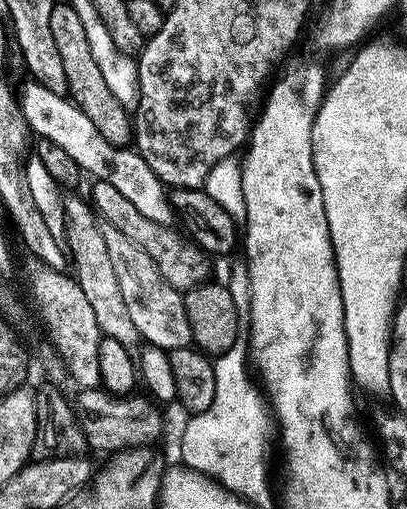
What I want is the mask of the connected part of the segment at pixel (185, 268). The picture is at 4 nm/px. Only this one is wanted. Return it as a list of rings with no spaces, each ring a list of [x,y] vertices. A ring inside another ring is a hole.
[[[94,181],[92,185],[94,190],[91,200],[100,217],[115,228],[119,228],[123,236],[135,240],[135,244],[139,244],[139,248],[143,248],[143,252],[147,252],[147,256],[155,260],[155,268],[159,268],[163,280],[167,280],[171,288],[184,292],[208,279],[205,277],[209,274],[210,259],[196,242],[190,240],[184,233],[176,234],[173,226],[157,224],[155,220],[143,216],[143,212],[139,212],[139,208],[135,208],[135,204],[131,204],[131,200],[127,200],[127,196],[120,194],[112,184]]]

